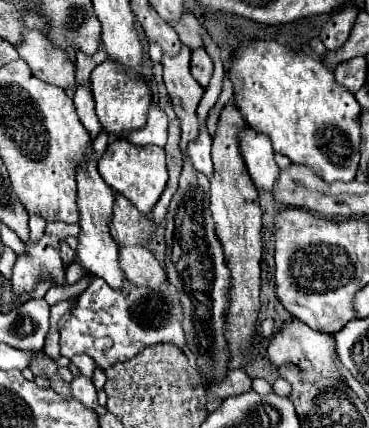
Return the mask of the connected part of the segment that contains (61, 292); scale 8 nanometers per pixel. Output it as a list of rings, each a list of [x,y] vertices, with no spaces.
[[[86,276],[72,285],[65,285],[63,287],[54,286],[48,290],[44,299],[49,306],[52,306],[60,301],[76,297],[88,287],[91,280],[92,276]]]

